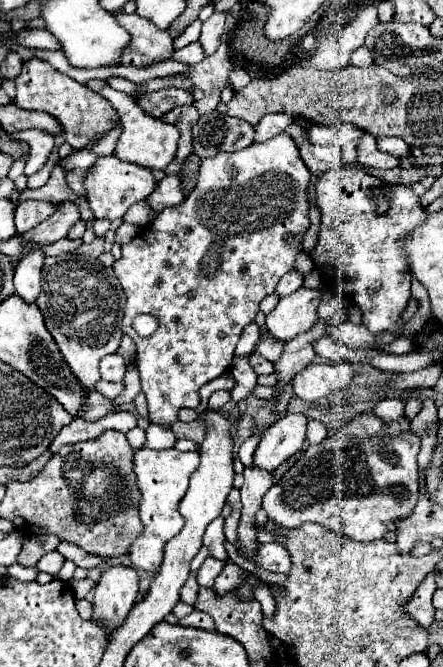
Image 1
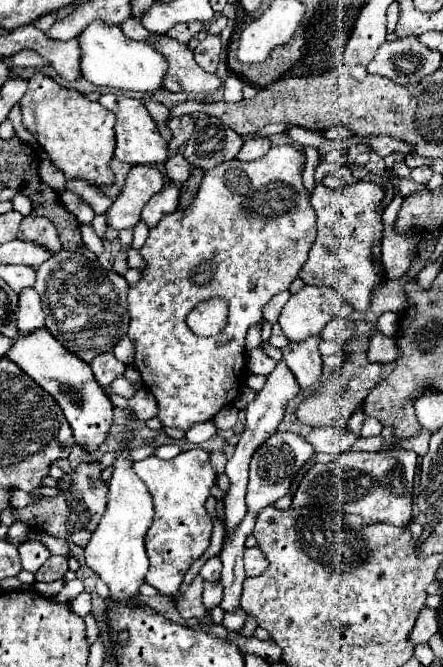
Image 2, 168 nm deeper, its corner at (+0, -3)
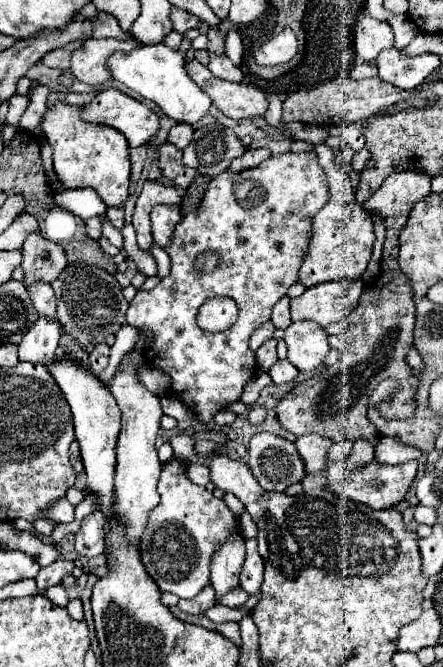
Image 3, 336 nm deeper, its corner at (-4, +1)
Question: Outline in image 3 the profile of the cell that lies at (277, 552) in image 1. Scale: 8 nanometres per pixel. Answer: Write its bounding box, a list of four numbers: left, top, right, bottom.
[240,539,264,593]

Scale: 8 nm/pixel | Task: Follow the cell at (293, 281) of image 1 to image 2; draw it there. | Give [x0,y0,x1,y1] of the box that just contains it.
[264,291,292,323]

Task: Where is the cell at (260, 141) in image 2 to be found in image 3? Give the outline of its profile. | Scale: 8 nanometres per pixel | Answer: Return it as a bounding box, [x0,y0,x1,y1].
[230,149,270,173]

